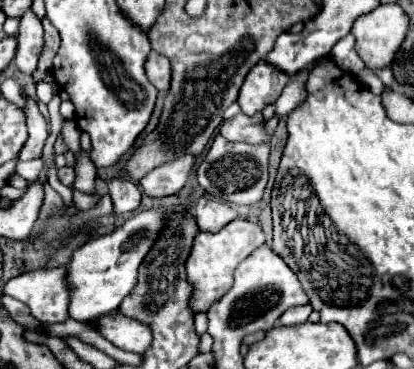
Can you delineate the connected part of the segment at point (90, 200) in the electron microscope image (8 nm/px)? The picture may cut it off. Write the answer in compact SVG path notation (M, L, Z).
M73 189L73 201L75 201L75 205L79 207L79 209L83 209L83 211L87 211L87 209L93 209L97 203L99 203L99 195L87 195L87 193L81 193L81 191L77 191L77 189Z

